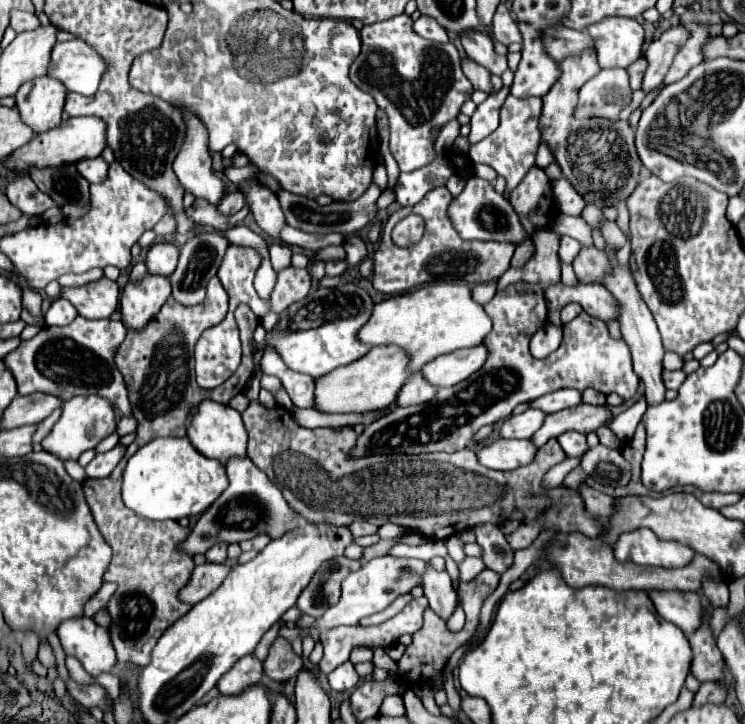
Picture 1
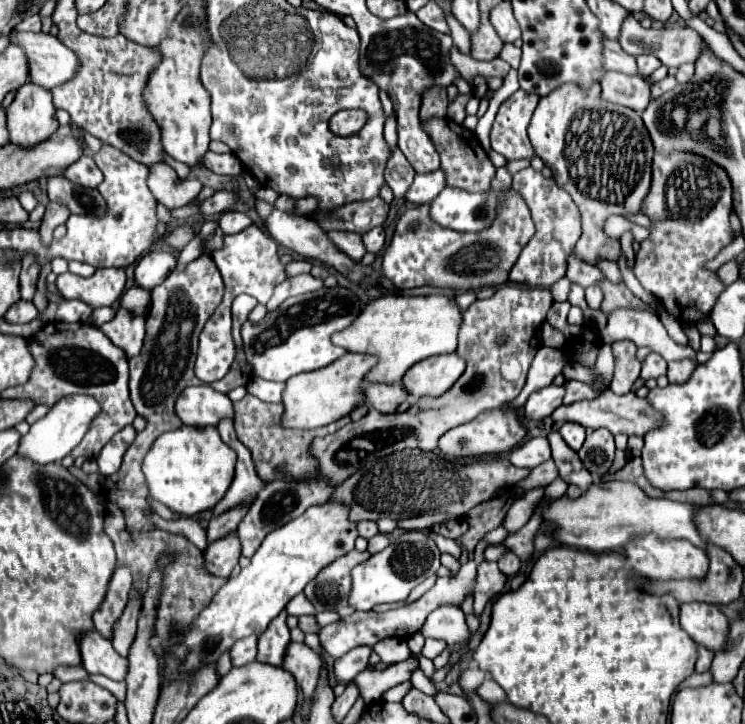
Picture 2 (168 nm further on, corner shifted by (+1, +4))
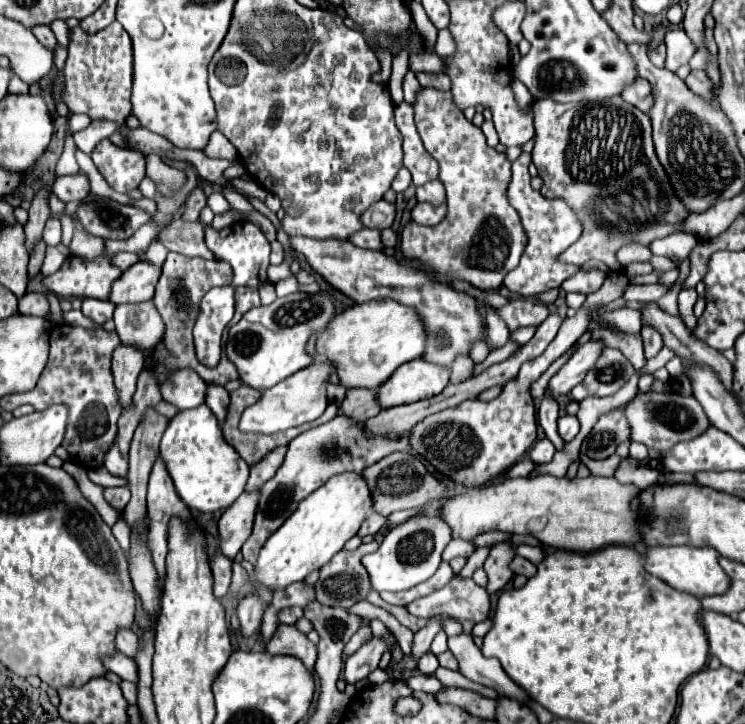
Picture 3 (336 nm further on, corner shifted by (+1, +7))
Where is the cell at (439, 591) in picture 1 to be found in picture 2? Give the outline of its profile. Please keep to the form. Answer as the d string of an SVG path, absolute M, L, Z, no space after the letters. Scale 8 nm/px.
M443 605L427 617L425 627L421 629L421 635L425 639L427 637L443 639L447 645L459 645L471 637L471 631L469 631L469 627L465 623L465 615L459 607Z

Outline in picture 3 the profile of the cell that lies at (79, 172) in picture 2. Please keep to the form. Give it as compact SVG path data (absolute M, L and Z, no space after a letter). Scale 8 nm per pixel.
M79 170L77 174L71 176L59 176L55 178L53 184L53 194L63 200L63 202L71 202L71 200L83 200L87 198L87 194L91 192L91 184L89 184L89 176Z

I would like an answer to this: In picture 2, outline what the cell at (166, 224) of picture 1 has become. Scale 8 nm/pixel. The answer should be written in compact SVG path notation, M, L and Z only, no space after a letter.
M153 163L149 167L147 185L155 199L161 201L167 209L187 205L203 189L197 179L179 179L167 163Z

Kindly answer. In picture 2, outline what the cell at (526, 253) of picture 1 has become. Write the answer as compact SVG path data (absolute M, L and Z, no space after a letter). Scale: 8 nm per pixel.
M527 167L513 175L513 187L525 199L531 217L535 221L535 235L523 247L517 263L509 273L511 283L519 283L525 287L551 287L567 273L567 255L573 251L577 239L581 237L581 215L573 205L573 199L567 191L557 187L553 179L545 179L533 167Z

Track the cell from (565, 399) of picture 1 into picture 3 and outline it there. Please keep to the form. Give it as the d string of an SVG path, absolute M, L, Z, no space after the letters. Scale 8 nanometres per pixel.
M603 348L601 358L595 368L585 376L585 380L571 390L573 400L581 402L587 396L609 396L615 394L635 372L635 368L625 360L625 356L615 348Z

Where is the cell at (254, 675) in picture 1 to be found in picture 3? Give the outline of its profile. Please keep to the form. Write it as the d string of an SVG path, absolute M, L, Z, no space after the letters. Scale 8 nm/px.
M247 596L247 600L239 602L237 618L241 622L241 636L243 638L251 638L253 634L259 632L263 612L265 612L265 606L261 604L261 600L255 600L255 596Z

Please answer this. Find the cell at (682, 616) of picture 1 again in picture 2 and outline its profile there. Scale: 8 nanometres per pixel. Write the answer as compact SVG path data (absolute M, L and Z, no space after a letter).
M683 603L679 617L681 627L697 645L703 645L705 649L717 653L723 649L723 643L727 643L729 623L717 605Z

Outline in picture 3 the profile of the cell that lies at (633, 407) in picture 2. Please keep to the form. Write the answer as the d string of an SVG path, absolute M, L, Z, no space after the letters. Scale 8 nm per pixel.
M677 392L637 394L623 406L623 412L631 428L631 440L655 450L667 450L679 440L691 440L699 436L699 432L705 432L709 424L703 408L699 408L699 402L693 396L681 396Z

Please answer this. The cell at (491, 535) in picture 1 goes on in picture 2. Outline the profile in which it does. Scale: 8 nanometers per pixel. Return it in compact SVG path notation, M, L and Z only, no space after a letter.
M507 553L507 555L499 561L499 569L501 569L507 577L513 577L513 575L519 571L519 567L521 567L521 561L519 561L519 557L517 557L515 553Z

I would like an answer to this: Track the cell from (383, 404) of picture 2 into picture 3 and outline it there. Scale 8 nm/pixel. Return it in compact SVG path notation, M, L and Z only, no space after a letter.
M349 388L343 400L343 414L359 416L359 420L367 420L377 416L383 410L377 398L377 390L367 388Z

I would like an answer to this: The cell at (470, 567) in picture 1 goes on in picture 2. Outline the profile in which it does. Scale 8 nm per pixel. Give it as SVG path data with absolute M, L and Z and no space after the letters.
M495 543L495 545L489 545L485 549L485 559L487 561L499 561L505 553L509 553L509 547L505 547L505 543Z

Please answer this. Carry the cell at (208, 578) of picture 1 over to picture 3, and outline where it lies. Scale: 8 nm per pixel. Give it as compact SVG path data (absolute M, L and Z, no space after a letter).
M243 492L241 498L235 500L235 504L231 504L231 508L227 508L219 520L219 548L229 560L235 560L251 534L257 502L259 492L255 492L255 496L247 496L247 492Z

